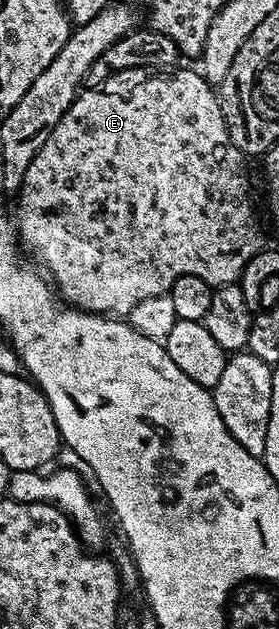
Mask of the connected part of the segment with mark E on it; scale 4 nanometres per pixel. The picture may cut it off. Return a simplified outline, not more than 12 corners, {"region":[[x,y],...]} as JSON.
{"region":[[201,71],[79,91],[16,193],[59,297],[129,314],[263,251]]}

